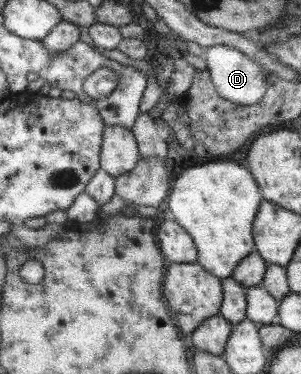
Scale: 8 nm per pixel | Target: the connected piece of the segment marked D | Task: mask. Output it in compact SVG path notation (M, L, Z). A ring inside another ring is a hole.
M221 44L204 49L203 57L208 64L207 70L212 75L213 83L223 99L239 105L253 105L264 96L266 79L268 74L273 73L267 73L259 62L247 54L241 53L234 47Z

